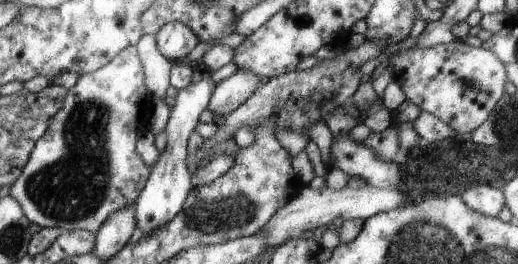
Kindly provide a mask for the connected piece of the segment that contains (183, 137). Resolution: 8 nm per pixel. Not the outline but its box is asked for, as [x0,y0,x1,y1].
[128,75,217,242]

